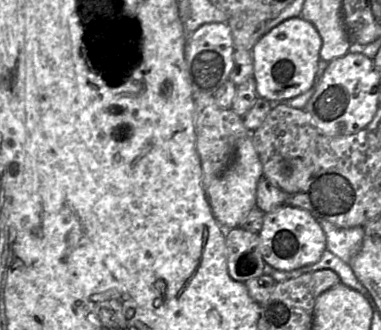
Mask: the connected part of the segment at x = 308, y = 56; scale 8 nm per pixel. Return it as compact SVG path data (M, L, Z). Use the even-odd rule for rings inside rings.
M301 16L286 19L262 35L251 50L258 97L281 103L306 92L315 79L321 46L318 30Z

